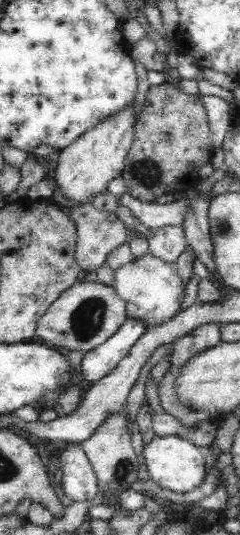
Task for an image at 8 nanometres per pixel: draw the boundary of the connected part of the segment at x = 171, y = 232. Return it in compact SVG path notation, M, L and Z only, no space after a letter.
M165 226L153 230L153 236L149 238L149 254L165 264L177 264L185 248L187 248L187 236L183 226Z

